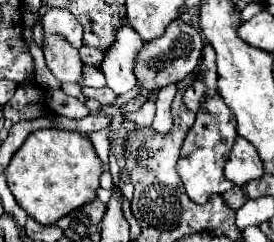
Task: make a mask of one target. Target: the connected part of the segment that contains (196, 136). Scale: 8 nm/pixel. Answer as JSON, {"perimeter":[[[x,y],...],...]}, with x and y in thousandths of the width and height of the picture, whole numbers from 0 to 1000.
{"perimeter":[[[755,393],[734,417],[726,459],[712,467],[719,492],[704,525],[682,541],[682,566],[661,607],[661,640],[646,665],[646,715],[682,781],[682,806],[712,839],[748,839],[777,798],[821,798],[828,781],[850,773],[843,748],[821,740],[814,690],[836,657],[836,624],[858,599],[858,483],[850,459],[821,434],[814,401],[792,393]]]}

